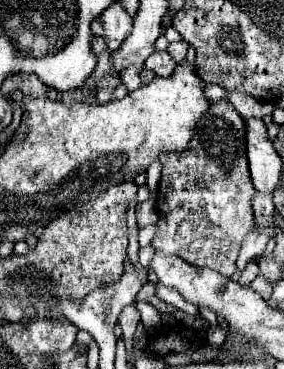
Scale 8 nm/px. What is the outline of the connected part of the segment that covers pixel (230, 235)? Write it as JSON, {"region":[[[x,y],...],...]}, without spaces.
{"region":[[[212,102],[208,116],[202,116],[196,134],[192,136],[188,148],[180,154],[162,154],[162,178],[158,184],[158,224],[152,238],[156,252],[168,256],[180,256],[192,266],[210,268],[230,278],[236,272],[236,258],[242,246],[242,240],[250,230],[254,230],[252,214],[252,196],[254,186],[250,180],[248,160],[246,160],[246,126],[236,108],[230,102]]]}

